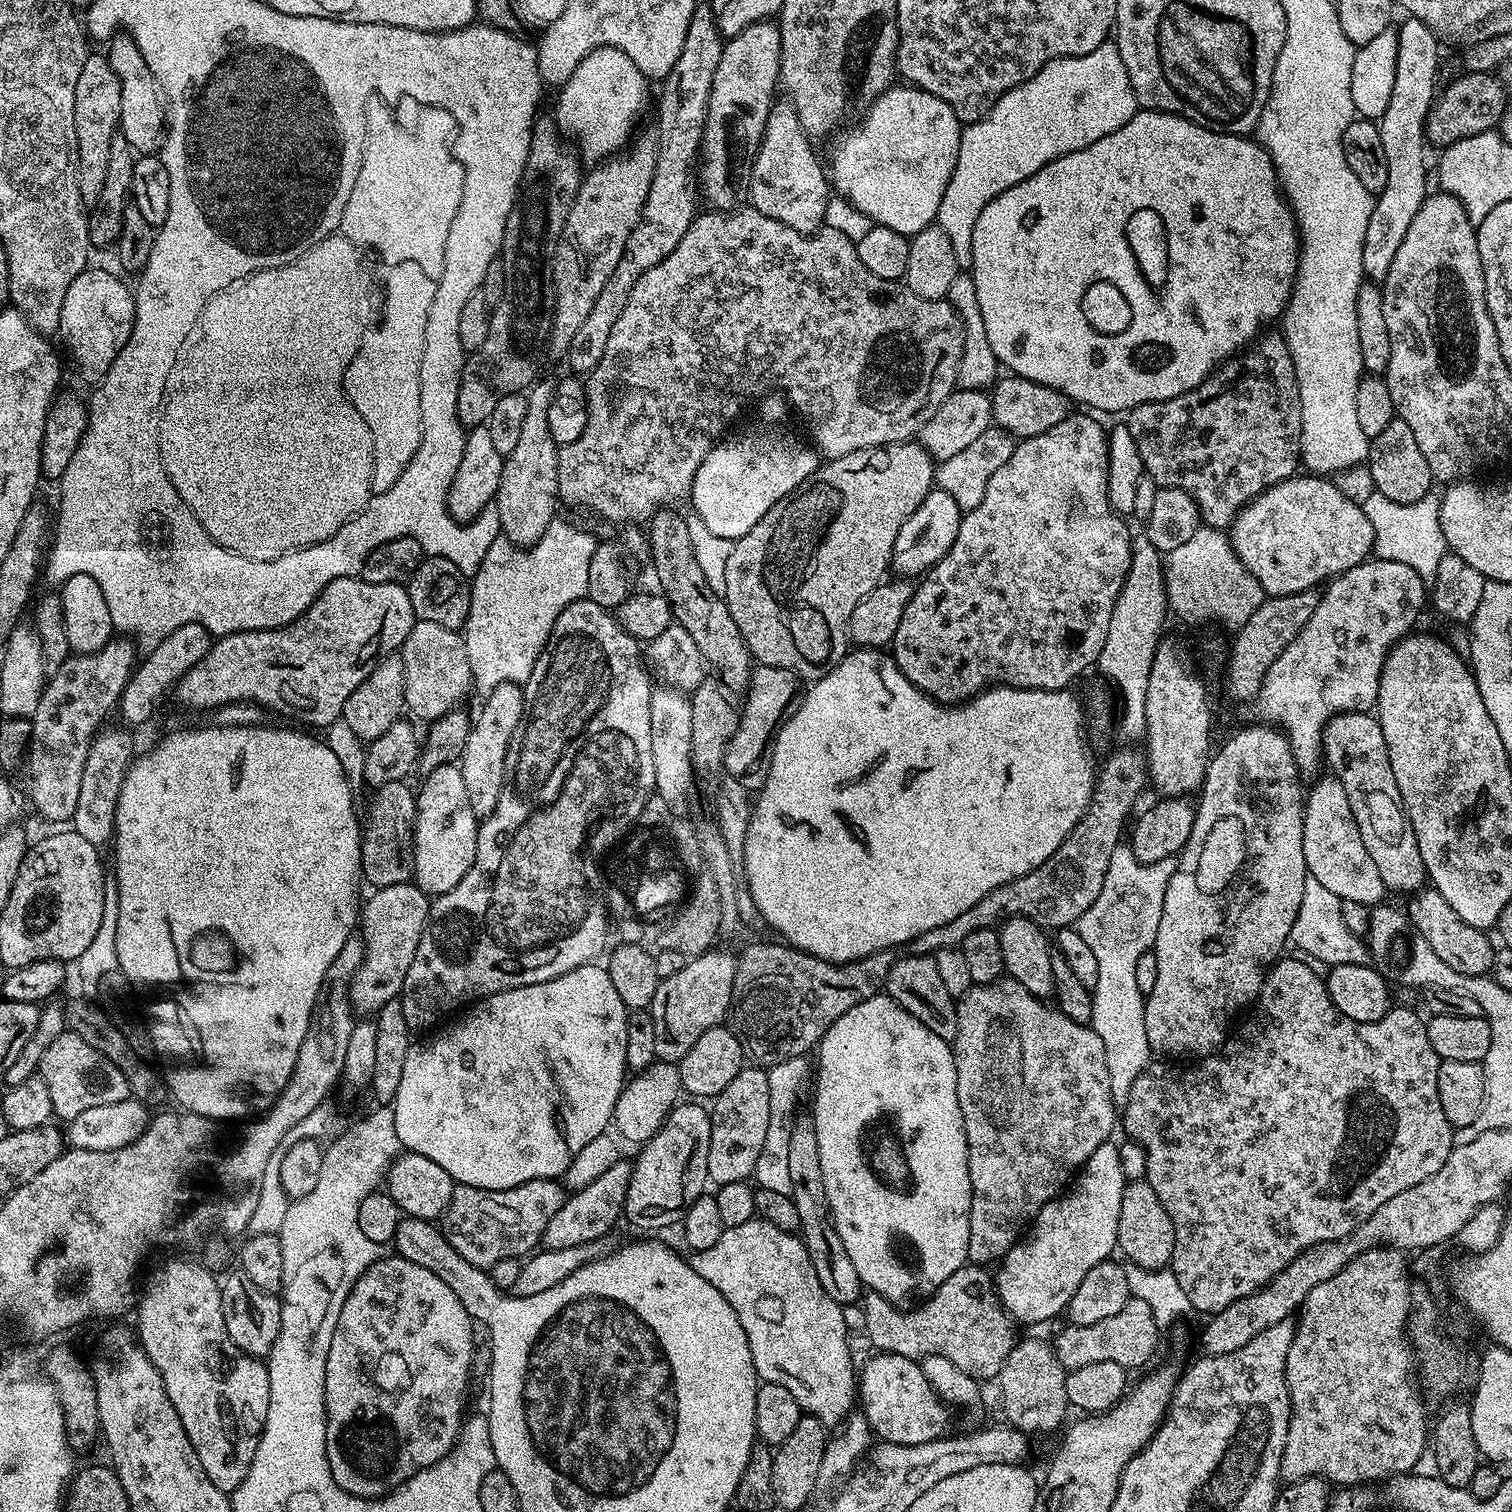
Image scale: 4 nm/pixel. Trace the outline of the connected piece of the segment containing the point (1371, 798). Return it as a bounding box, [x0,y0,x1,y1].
[1322,712,1426,893]

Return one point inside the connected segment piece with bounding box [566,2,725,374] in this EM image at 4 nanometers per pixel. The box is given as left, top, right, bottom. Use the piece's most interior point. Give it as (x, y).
(670, 208)

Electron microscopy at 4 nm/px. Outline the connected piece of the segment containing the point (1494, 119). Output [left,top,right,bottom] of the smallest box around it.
[1425,72,1508,148]

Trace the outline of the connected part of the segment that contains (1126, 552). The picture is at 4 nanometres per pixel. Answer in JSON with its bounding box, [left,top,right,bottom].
[890,414,1134,706]

